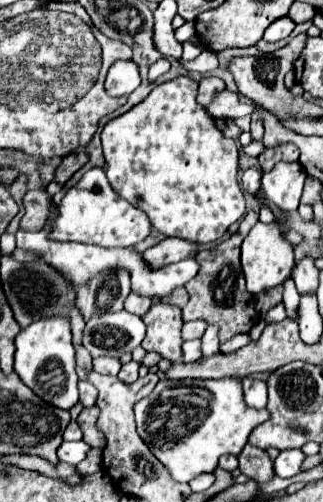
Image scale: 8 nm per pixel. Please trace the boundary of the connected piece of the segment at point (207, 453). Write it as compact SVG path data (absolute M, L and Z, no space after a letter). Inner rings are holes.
M161 379L157 387L135 403L137 433L151 453L171 471L173 479L191 481L201 473L213 473L221 455L239 455L249 433L271 415L267 409L245 405L241 381L223 379Z

